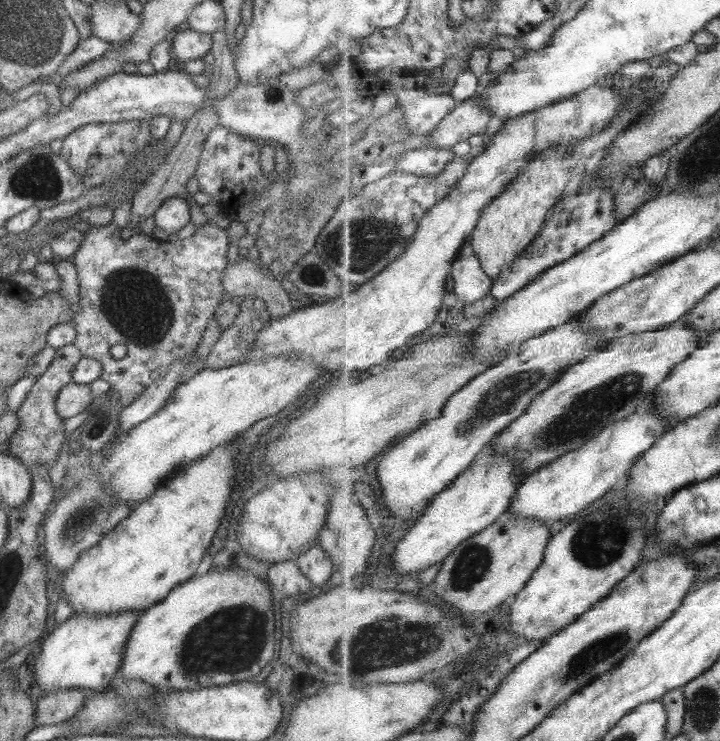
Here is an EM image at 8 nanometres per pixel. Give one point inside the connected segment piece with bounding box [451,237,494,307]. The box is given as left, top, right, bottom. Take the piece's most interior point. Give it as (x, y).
(471, 284)

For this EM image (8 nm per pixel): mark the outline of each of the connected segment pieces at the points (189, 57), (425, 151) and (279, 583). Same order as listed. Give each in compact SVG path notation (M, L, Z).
M191 29L179 31L173 36L170 43L170 56L183 63L201 60L201 57L210 52L211 35L199 33Z
M427 145L405 151L397 161L395 169L422 177L436 177L456 158L452 150Z
M294 560L273 562L270 564L266 579L272 584L277 596L285 596L293 599L299 596L299 592L309 592L312 584L301 574Z

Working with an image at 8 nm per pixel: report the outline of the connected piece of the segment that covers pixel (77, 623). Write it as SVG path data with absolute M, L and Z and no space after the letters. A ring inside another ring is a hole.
M142 610L115 614L71 615L54 626L41 643L33 664L33 680L45 694L62 688L90 688L105 691L109 681L118 674L122 652L129 631Z

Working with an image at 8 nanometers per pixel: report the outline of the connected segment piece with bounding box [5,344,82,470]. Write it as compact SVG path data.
M73 344L56 348L51 364L45 372L36 377L34 384L29 387L29 392L21 402L21 406L15 412L18 425L10 437L8 450L5 451L20 458L27 470L35 465L49 468L59 454L65 433L61 429L63 418L55 413L55 400L59 389L70 381L74 366L81 357L79 349Z

